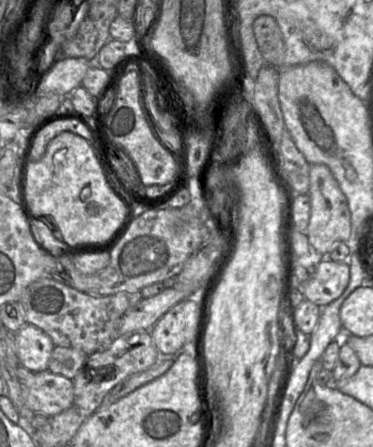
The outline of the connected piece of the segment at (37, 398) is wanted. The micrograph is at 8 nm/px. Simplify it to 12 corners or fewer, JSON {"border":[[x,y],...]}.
{"border":[[48,370],[23,385],[25,405],[53,417],[73,403],[72,380]]}

